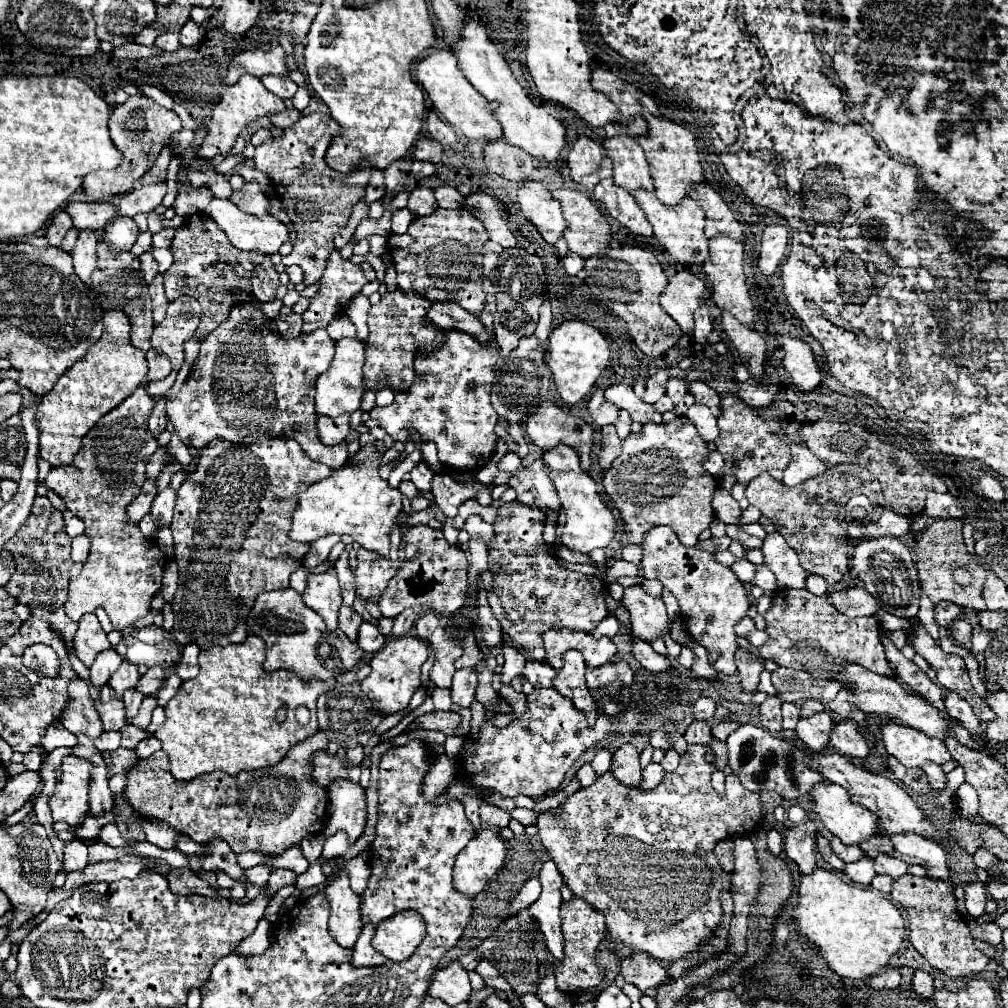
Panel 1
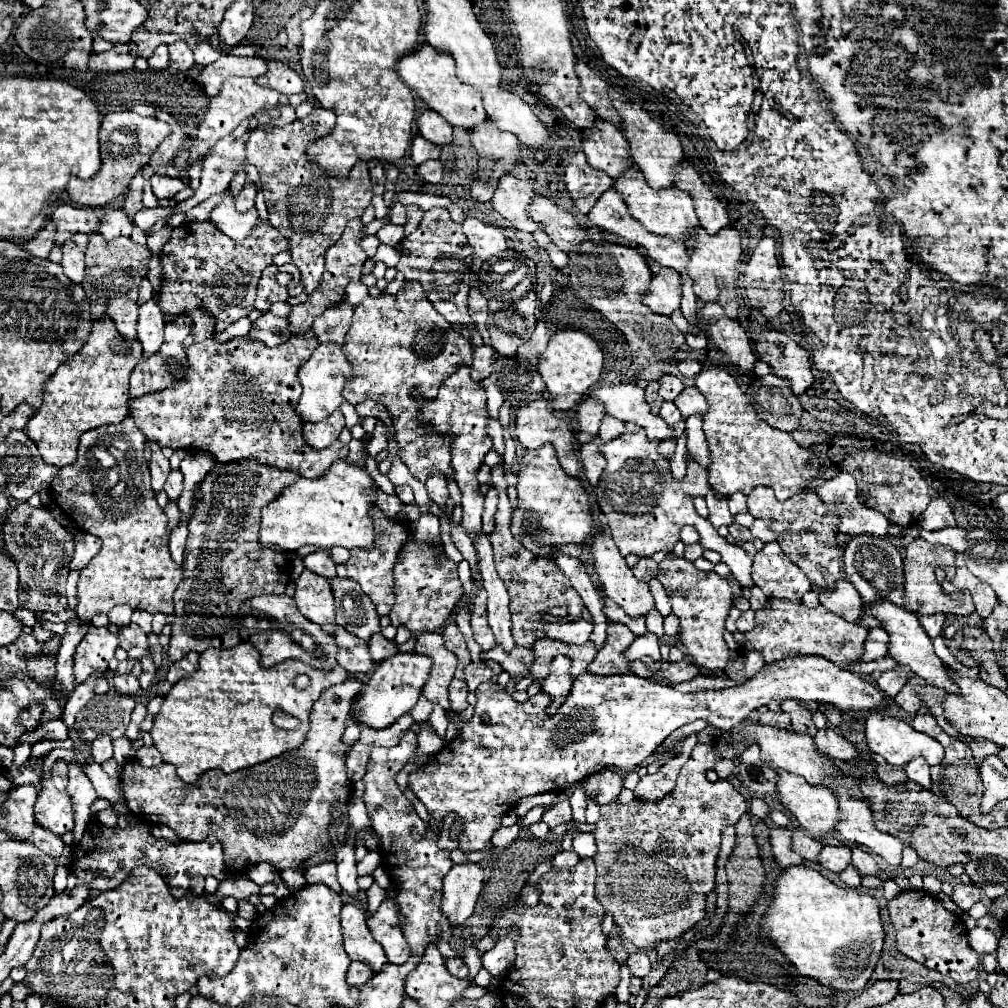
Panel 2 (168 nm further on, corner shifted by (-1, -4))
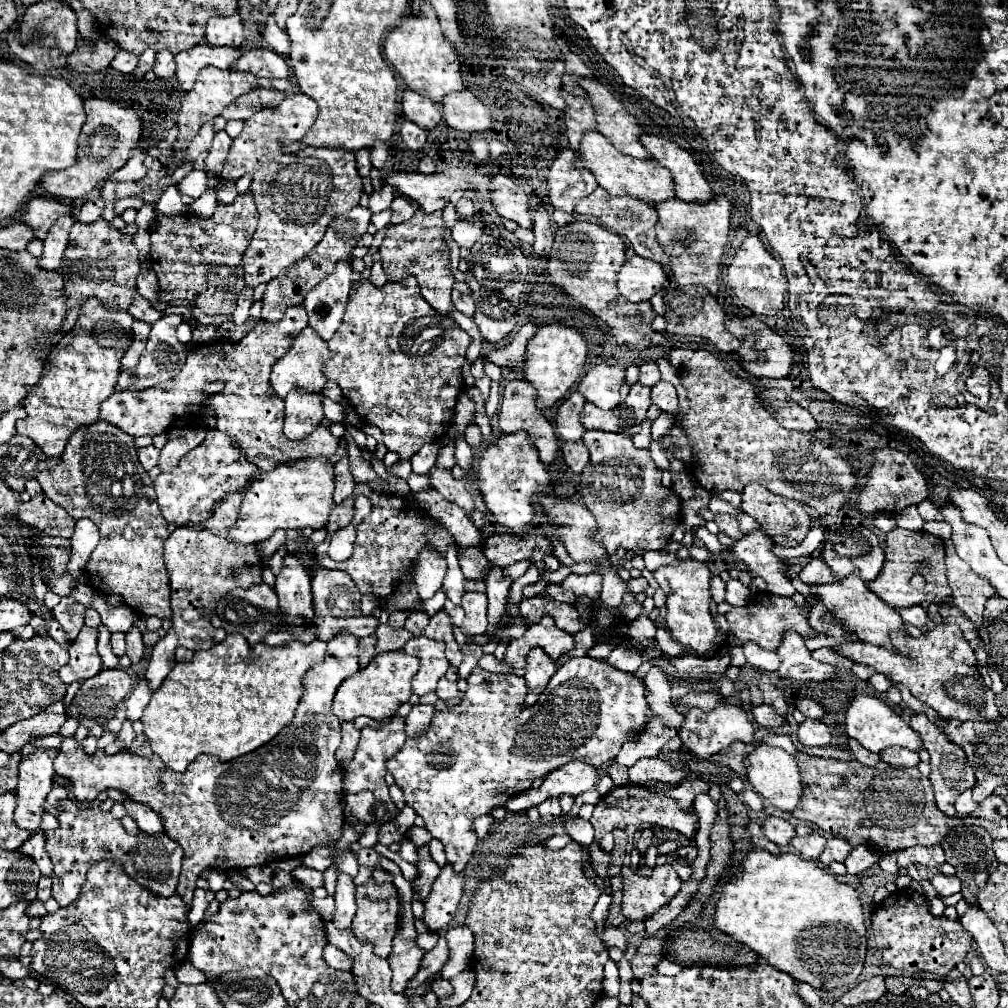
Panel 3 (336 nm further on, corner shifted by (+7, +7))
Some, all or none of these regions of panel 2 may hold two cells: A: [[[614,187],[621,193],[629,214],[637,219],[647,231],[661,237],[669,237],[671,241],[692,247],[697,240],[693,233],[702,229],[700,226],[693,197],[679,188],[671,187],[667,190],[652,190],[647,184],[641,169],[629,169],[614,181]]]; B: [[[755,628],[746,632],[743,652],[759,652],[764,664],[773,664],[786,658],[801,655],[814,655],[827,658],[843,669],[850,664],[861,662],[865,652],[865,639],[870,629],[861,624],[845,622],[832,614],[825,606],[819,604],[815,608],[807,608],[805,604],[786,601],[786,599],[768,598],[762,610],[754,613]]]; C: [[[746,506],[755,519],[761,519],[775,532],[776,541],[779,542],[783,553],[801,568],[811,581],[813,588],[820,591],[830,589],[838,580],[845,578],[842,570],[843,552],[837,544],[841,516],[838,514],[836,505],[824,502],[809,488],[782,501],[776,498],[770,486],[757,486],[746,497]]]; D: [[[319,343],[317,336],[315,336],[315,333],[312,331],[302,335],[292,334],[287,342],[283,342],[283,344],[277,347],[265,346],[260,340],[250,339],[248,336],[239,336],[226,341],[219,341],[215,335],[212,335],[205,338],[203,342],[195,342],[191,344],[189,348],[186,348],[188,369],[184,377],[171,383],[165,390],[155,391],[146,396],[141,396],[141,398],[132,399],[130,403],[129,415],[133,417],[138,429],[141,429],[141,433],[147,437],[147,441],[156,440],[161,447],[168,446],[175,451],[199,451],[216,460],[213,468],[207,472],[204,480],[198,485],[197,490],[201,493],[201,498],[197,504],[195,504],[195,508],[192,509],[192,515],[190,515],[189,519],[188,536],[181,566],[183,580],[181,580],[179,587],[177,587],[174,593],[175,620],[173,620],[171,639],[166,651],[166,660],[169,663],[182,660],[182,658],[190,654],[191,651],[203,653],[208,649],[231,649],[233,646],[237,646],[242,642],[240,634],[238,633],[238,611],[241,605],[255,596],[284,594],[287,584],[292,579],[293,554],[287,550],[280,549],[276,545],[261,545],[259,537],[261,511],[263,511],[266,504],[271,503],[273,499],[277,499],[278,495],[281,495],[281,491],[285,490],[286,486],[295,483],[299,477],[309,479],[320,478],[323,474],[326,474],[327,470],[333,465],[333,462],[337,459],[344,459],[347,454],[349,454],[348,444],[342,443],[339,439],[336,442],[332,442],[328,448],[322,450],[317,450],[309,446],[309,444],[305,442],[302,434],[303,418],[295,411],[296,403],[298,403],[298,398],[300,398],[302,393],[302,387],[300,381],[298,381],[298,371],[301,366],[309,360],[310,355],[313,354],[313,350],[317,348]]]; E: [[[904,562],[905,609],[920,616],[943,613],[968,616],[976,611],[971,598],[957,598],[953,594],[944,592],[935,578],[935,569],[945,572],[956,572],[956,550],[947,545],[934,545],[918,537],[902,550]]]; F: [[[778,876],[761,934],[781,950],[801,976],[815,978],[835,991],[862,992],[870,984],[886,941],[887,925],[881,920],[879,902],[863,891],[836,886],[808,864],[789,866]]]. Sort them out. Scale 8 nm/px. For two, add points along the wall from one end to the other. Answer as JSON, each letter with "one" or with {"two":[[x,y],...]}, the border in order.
{"A":"one","B":"one","C":"one","D":{"two":[[216,461],[254,457],[265,464],[275,465],[278,468],[293,469],[300,476]]},"E":"one","F":"one"}

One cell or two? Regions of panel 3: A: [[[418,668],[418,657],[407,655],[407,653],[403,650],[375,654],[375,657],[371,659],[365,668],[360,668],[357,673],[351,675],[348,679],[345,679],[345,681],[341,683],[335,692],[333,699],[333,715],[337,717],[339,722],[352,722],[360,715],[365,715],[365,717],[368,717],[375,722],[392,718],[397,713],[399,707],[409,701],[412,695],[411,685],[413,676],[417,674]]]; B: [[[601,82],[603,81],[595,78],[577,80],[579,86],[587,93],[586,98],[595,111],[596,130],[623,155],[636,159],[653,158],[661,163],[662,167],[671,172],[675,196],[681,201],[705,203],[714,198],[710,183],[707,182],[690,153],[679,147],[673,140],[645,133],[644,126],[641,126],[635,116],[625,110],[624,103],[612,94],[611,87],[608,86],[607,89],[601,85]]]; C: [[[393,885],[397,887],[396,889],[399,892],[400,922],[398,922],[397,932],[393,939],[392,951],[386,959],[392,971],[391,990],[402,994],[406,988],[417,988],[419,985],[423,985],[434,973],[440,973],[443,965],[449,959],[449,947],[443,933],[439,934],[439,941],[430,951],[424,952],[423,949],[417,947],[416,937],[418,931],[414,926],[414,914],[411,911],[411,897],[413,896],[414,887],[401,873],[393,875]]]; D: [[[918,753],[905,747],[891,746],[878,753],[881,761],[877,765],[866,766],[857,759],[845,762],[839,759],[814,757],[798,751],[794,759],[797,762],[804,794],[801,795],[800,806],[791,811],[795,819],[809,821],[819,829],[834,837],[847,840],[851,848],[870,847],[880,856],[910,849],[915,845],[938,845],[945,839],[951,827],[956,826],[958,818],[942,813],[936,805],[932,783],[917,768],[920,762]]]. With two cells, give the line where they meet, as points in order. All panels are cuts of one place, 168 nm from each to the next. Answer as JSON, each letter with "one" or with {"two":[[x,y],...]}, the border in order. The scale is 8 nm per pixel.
{"A":"one","B":{"two":[[643,131],[637,140],[651,157]]},"C":{"two":[[424,952],[418,969],[407,982],[408,987]]},"D":{"two":[[881,761],[895,766],[916,766]]}}

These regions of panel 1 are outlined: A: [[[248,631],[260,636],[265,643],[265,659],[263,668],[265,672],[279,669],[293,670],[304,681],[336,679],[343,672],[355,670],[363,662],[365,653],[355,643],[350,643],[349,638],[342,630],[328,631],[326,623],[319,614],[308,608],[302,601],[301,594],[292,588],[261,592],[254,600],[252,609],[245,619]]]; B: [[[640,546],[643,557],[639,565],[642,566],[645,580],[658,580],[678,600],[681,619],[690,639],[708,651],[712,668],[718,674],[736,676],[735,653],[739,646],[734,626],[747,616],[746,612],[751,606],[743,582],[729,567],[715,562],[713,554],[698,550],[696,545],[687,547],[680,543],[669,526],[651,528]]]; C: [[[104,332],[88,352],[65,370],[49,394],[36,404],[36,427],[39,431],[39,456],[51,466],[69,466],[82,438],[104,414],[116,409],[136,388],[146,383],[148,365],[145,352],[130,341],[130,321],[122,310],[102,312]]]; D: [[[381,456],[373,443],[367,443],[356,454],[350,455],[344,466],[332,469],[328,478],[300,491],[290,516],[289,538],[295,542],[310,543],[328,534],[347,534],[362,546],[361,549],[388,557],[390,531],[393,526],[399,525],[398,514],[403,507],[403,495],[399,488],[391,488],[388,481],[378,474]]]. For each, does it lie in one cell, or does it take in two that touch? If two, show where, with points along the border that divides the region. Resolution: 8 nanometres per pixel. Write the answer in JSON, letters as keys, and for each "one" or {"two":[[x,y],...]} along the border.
{"A":"one","B":"one","C":"one","D":"one"}

